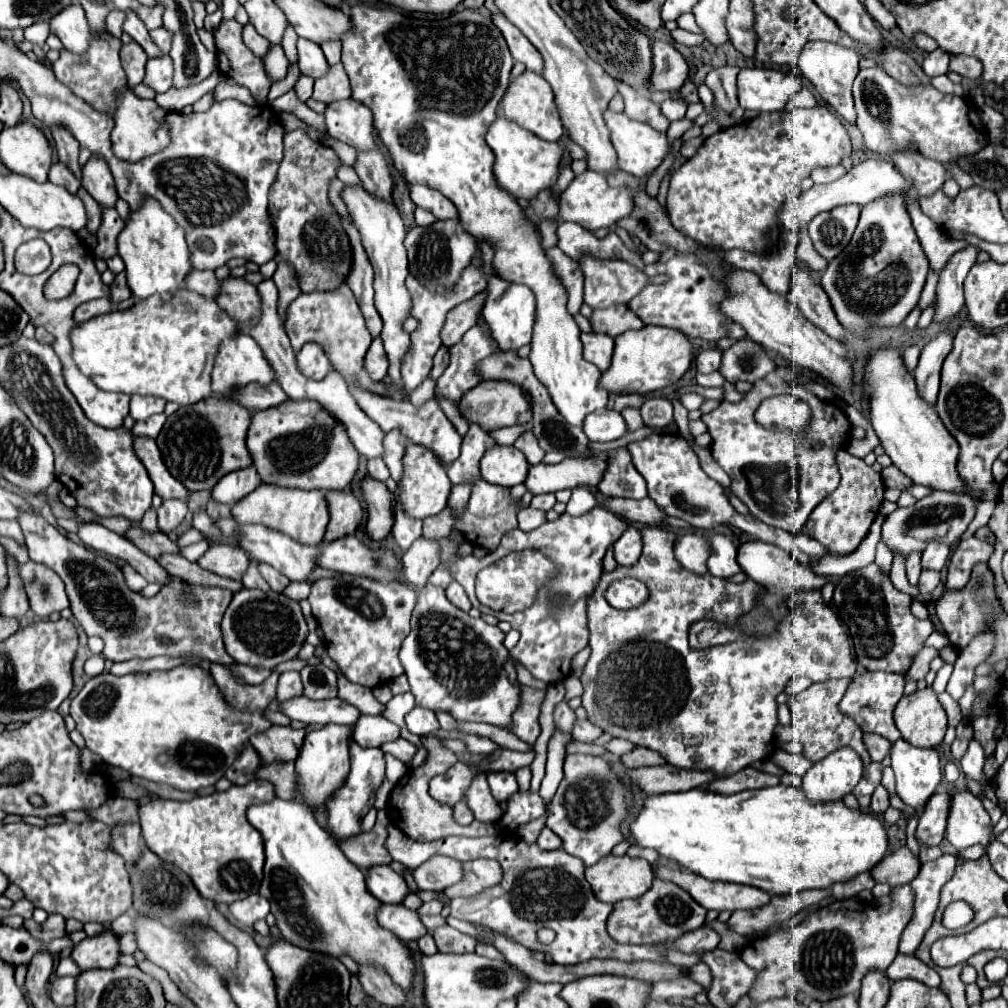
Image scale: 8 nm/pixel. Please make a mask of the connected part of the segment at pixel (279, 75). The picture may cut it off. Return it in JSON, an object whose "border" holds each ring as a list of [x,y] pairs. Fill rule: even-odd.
{"border":[[[271,45],[271,51],[267,51],[267,59],[263,59],[263,63],[273,81],[279,81],[287,75],[289,61],[287,61],[281,45]]]}

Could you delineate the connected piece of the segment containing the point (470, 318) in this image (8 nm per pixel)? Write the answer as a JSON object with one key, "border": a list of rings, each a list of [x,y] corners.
{"border":[[[487,291],[475,295],[473,299],[465,301],[465,303],[459,303],[459,307],[453,307],[447,313],[447,319],[445,319],[445,325],[441,331],[441,343],[445,347],[453,347],[455,343],[459,343],[463,333],[477,323],[477,315],[483,309],[485,297],[487,297]]]}

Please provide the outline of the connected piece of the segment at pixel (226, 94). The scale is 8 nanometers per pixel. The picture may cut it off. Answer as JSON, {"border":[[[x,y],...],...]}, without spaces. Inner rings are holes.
{"border":[[[225,79],[215,87],[215,99],[239,99],[241,103],[247,103],[247,89],[237,85],[233,79]]]}

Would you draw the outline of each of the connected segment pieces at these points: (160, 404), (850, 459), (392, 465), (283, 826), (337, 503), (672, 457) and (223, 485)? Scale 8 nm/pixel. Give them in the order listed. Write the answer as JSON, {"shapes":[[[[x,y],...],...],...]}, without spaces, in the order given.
{"shapes":[[[[133,395],[131,397],[131,417],[135,421],[139,419],[147,419],[155,413],[163,413],[165,409],[165,399],[155,399],[155,397],[149,397],[149,395]]],[[[841,449],[837,453],[837,465],[839,465],[839,473],[841,473],[841,483],[835,489],[835,493],[827,495],[827,499],[823,499],[813,513],[809,515],[803,533],[815,537],[819,543],[827,545],[827,549],[831,549],[833,553],[851,553],[859,547],[859,543],[863,541],[863,537],[867,535],[873,519],[879,513],[879,507],[883,503],[883,479],[881,473],[873,471],[873,467],[869,467],[863,459],[853,457],[847,449]]],[[[391,431],[383,439],[383,461],[389,467],[391,477],[395,481],[399,481],[401,479],[401,473],[403,473],[401,457],[405,453],[405,445],[407,445],[407,439],[399,431]]],[[[275,797],[269,803],[249,807],[247,819],[263,837],[265,877],[259,895],[263,895],[271,903],[271,913],[275,915],[281,937],[299,947],[307,947],[309,951],[323,951],[337,959],[349,955],[357,965],[383,967],[391,981],[401,987],[403,993],[409,993],[415,979],[415,961],[407,943],[403,943],[395,933],[387,931],[385,927],[379,927],[377,911],[381,901],[367,891],[363,871],[343,855],[333,837],[315,821],[313,813],[299,803]]],[[[327,491],[327,509],[331,511],[327,533],[325,533],[325,539],[323,539],[327,543],[335,541],[335,539],[341,539],[345,535],[355,533],[357,527],[359,527],[359,523],[361,523],[361,519],[363,519],[363,505],[349,491]]],[[[663,433],[663,435],[649,435],[643,441],[635,441],[629,443],[629,451],[633,455],[633,465],[635,469],[643,475],[643,479],[647,481],[647,491],[649,497],[671,517],[681,517],[687,523],[691,523],[697,529],[711,529],[717,525],[731,525],[737,527],[745,533],[749,533],[751,537],[765,541],[765,543],[773,543],[777,547],[781,547],[783,551],[791,553],[803,567],[811,567],[813,557],[799,551],[793,543],[793,535],[765,525],[763,521],[755,519],[753,515],[741,515],[737,513],[731,503],[725,497],[725,489],[713,481],[701,467],[699,467],[699,459],[697,453],[693,451],[693,443],[687,441],[685,437],[677,435],[677,433]]],[[[253,467],[247,469],[239,469],[233,473],[227,473],[213,489],[211,489],[211,499],[217,503],[225,503],[225,505],[233,505],[239,499],[243,499],[245,495],[249,495],[255,487],[259,487],[259,475]]]]}

